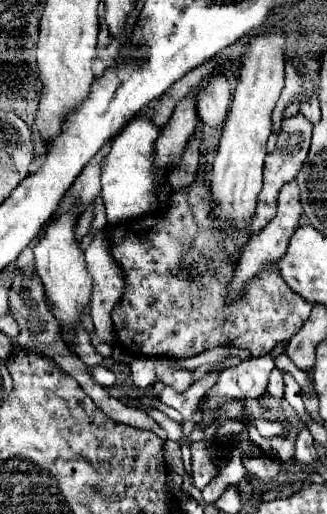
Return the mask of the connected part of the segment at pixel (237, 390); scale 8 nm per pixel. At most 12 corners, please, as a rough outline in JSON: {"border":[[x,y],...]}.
{"border":[[275,356],[225,368],[205,394],[209,406],[225,398],[265,394]]}

